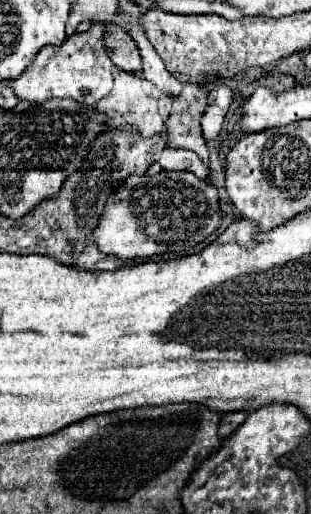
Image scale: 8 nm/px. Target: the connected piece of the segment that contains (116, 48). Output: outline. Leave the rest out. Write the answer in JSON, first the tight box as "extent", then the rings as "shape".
{"extent":[107,23,141,73],"shape":[[[107,23],[107,53],[113,65],[125,73],[137,73],[141,69],[139,49],[129,33],[125,33],[119,25]]]}

